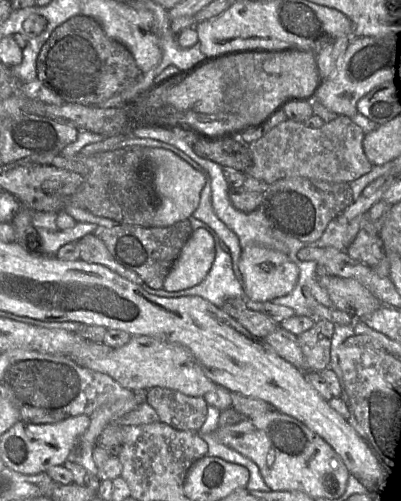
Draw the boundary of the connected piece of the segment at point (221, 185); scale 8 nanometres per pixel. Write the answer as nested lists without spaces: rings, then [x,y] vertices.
[[[176,138],[176,145],[174,144],[170,145],[184,152],[193,161],[195,161],[205,171],[206,181],[208,175],[211,186],[211,201],[213,210],[215,214],[218,216],[218,218],[237,235],[241,250],[247,246],[256,245],[283,252],[288,256],[288,248],[282,242],[278,241],[273,237],[272,226],[263,212],[261,212],[258,208],[256,208],[250,213],[244,213],[242,211],[237,210],[231,204],[229,199],[230,188],[225,180],[223,168],[219,164],[200,157],[194,151],[193,146],[190,146],[188,143],[184,142],[180,138]]]

